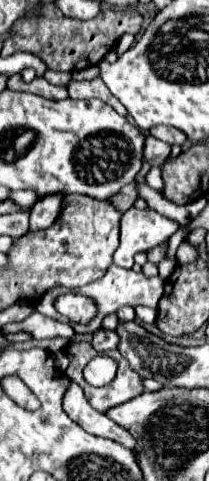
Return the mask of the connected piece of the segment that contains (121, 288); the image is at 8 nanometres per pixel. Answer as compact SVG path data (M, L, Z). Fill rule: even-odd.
M111 264L101 280L83 286L77 292L91 296L97 302L98 312L97 316L89 324L75 324L73 328L77 333L92 334L102 327L102 320L105 316L108 314L117 314L117 310L123 308L123 306L131 306L131 308L149 306L149 308L157 308L157 304L159 304L159 300L163 296L163 280L159 276L147 278L143 272L135 272L135 270L127 270L127 268ZM78 328L79 330L77 330Z

